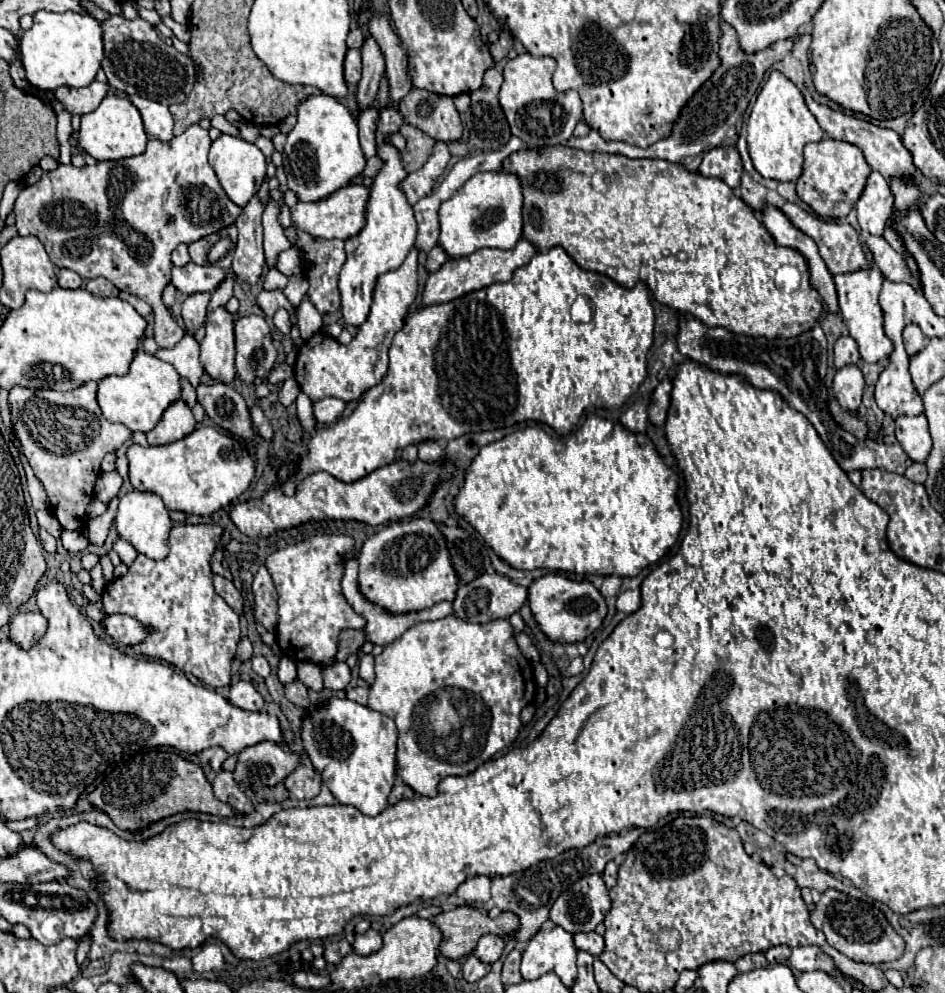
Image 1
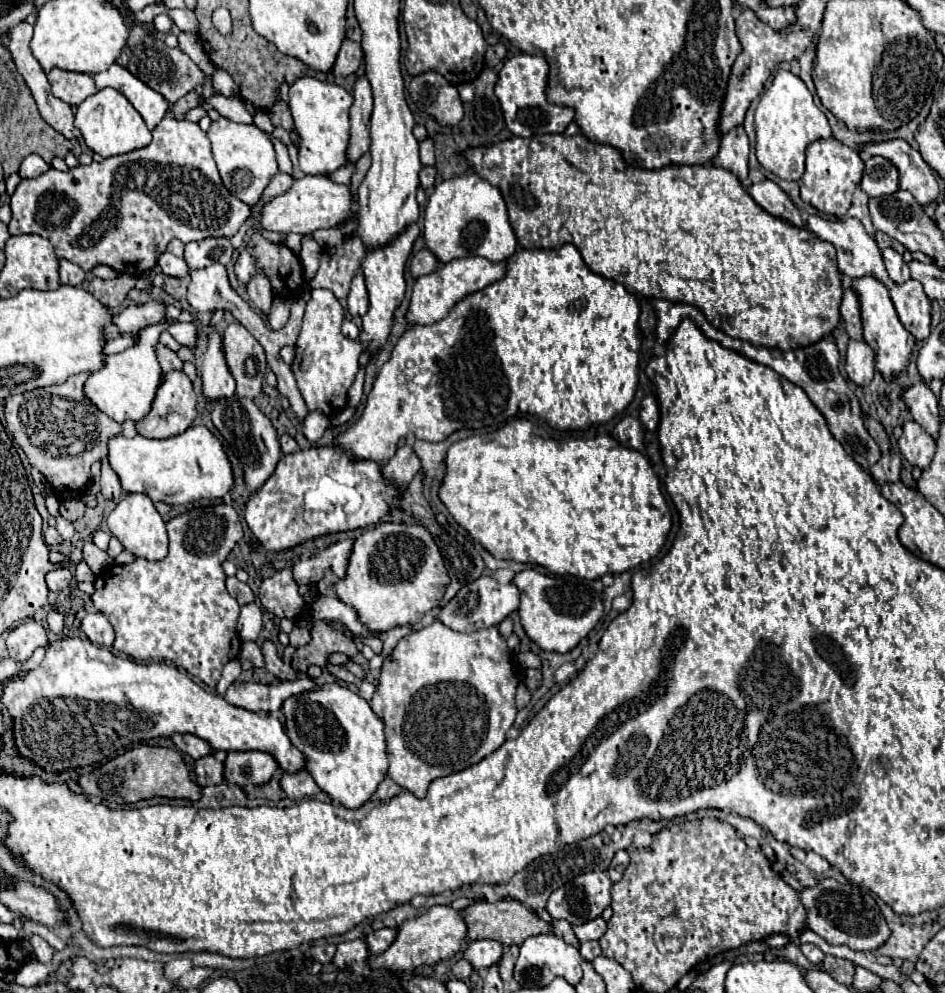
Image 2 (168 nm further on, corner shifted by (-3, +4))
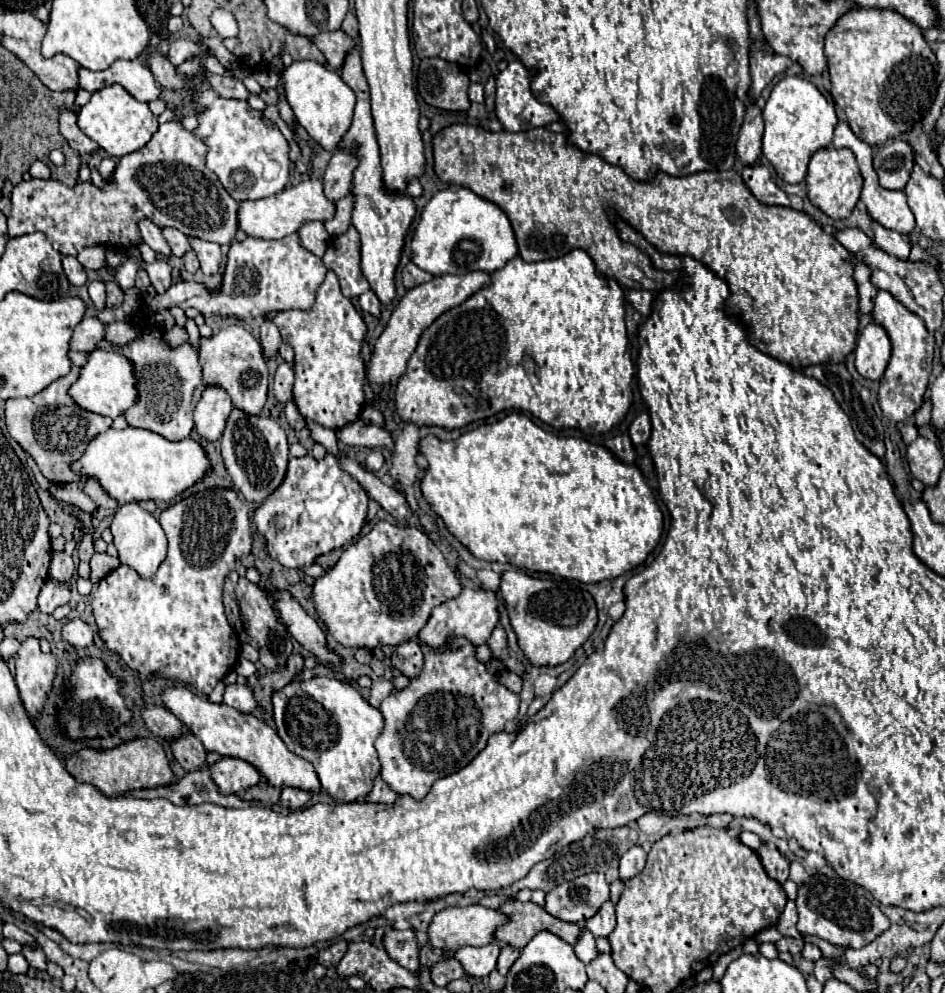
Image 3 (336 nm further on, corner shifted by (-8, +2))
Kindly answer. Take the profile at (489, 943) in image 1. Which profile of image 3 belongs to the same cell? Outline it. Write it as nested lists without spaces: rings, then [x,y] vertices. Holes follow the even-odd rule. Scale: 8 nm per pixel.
[[[494,941],[484,947],[462,947],[456,951],[456,959],[464,965],[466,973],[472,977],[486,977],[496,969],[496,961],[500,955],[500,945]]]

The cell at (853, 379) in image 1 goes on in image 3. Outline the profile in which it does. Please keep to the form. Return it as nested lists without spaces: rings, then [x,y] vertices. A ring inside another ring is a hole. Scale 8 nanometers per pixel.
[[[870,323],[856,343],[856,371],[870,381],[878,381],[890,359],[890,339],[880,325]]]

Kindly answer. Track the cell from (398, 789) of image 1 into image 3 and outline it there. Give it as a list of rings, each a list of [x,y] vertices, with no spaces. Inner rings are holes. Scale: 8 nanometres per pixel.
[[[376,777],[376,779],[374,779],[374,787],[372,787],[372,791],[368,793],[366,801],[372,801],[372,803],[388,803],[388,805],[390,805],[390,803],[396,801],[396,797],[398,797],[398,793],[392,791],[382,777]]]

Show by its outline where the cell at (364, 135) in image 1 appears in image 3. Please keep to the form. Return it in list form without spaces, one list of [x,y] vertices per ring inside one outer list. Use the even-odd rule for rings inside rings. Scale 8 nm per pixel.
[[[346,195],[344,199],[340,199],[336,203],[336,215],[332,221],[324,223],[326,225],[326,231],[328,235],[334,239],[334,237],[340,237],[348,231],[348,227],[352,225],[352,209],[354,209],[354,195]]]

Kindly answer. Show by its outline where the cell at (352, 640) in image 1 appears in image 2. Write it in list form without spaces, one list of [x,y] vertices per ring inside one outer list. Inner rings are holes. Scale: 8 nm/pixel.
[[[315,621],[311,629],[311,643],[305,647],[297,647],[291,659],[291,667],[297,671],[307,671],[309,665],[325,665],[329,653],[345,653],[347,657],[355,657],[359,651],[353,639],[345,637],[341,631],[327,625],[327,621]]]

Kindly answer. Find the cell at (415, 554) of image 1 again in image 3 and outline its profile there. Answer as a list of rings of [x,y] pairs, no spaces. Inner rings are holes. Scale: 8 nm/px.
[[[380,521],[314,583],[312,599],[338,643],[374,649],[382,645],[394,647],[416,637],[432,609],[458,597],[460,591],[460,581],[424,531]]]

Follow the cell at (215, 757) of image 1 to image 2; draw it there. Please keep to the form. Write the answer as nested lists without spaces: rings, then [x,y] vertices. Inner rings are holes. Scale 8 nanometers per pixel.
[[[175,733],[175,735],[171,735],[171,741],[177,745],[177,749],[191,755],[193,759],[199,759],[199,757],[205,757],[211,753],[209,743],[191,733]]]

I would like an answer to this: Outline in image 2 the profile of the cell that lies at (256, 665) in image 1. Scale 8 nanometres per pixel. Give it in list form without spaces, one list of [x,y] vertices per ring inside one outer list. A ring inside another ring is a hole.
[[[243,643],[239,659],[249,659],[255,667],[263,667],[263,655],[261,655],[257,643]]]

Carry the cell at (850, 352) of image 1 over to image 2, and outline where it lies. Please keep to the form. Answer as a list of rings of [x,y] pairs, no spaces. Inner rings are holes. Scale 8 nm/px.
[[[843,277],[843,303],[841,303],[841,317],[845,321],[847,333],[851,339],[861,341],[863,329],[861,329],[861,309],[859,299],[855,297],[855,291],[851,289],[851,279]]]

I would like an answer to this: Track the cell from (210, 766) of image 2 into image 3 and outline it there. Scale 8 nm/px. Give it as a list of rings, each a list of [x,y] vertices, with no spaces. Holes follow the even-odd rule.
[[[188,735],[188,739],[176,739],[176,743],[172,743],[172,751],[184,771],[208,771],[206,749],[194,735]]]

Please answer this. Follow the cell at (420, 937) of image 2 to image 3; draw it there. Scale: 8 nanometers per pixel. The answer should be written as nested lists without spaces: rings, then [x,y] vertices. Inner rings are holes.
[[[468,905],[468,907],[446,907],[440,913],[434,915],[430,927],[428,927],[428,939],[432,949],[442,951],[458,951],[466,945],[482,947],[494,941],[494,929],[502,925],[506,917],[496,909],[486,909],[482,905]]]

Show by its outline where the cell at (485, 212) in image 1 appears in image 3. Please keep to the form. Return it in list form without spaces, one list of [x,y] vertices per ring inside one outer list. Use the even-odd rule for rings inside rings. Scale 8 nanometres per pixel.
[[[452,185],[438,191],[420,213],[412,237],[412,261],[432,275],[462,275],[478,269],[494,273],[516,255],[518,245],[506,213],[468,187]]]

